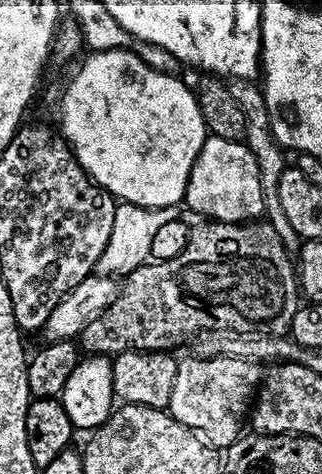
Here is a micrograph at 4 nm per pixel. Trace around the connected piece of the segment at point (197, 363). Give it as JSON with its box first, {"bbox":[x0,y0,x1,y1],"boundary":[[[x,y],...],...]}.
{"bbox":[166,356,262,450],"boundary":[[[189,356],[189,360],[181,359],[177,363],[174,391],[170,393],[166,411],[179,424],[192,429],[207,441],[213,449],[227,450],[245,431],[254,397],[262,383],[261,365],[246,358]]]}

